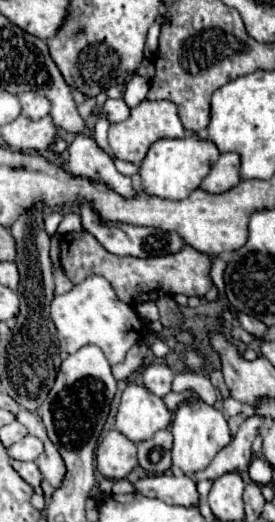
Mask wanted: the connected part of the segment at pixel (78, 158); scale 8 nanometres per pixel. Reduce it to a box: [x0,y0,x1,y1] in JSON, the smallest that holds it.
[68,134,134,196]

